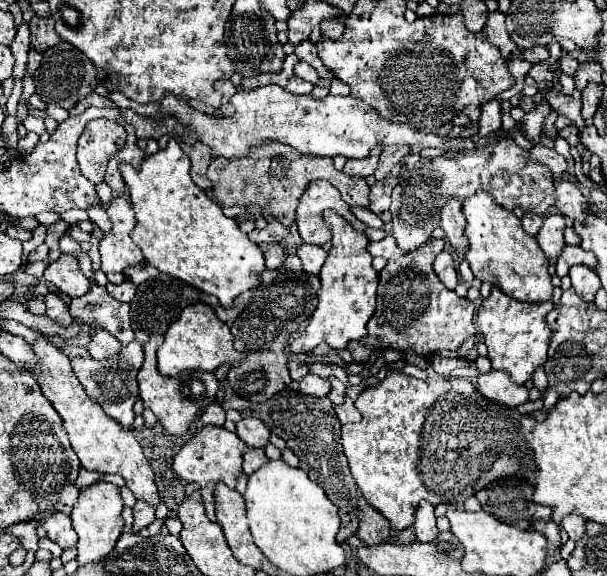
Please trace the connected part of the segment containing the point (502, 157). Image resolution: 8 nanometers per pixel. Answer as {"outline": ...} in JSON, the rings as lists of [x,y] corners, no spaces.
{"outline":[[[504,137],[496,145],[460,151],[454,159],[420,159],[410,171],[400,177],[400,183],[394,187],[392,225],[398,247],[408,253],[424,245],[440,223],[440,209],[444,199],[452,195],[462,201],[478,189],[490,191],[494,195],[494,201],[510,211],[514,207],[522,207],[524,211],[532,209],[538,215],[546,215],[554,205],[552,173],[546,169],[546,165],[532,161],[528,151],[520,149],[514,139]]]}

